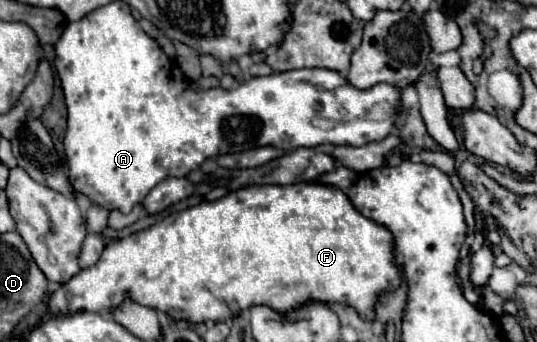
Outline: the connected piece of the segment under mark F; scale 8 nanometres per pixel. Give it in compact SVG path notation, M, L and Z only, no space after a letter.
M294 183L286 187L258 185L230 193L218 201L198 203L168 215L148 229L112 241L94 267L80 271L52 293L44 319L76 311L108 313L110 307L118 307L126 295L146 307L164 311L170 317L184 317L192 323L208 319L224 321L252 305L268 305L284 313L308 299L326 303L344 301L352 305L360 317L372 319L378 295L398 285L400 267L394 263L390 231L360 215L342 189L320 183Z

